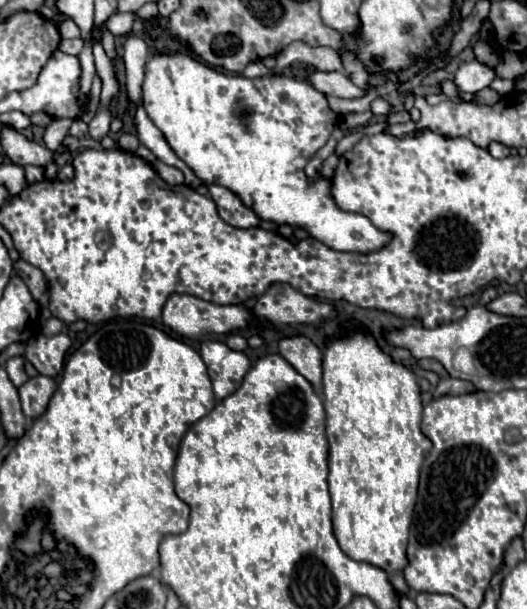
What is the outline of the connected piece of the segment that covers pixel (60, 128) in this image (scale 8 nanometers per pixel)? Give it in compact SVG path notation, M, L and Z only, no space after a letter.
M54 120L46 128L46 132L44 132L44 143L50 150L56 151L56 148L60 146L60 142L64 140L70 124L72 124L72 120Z

